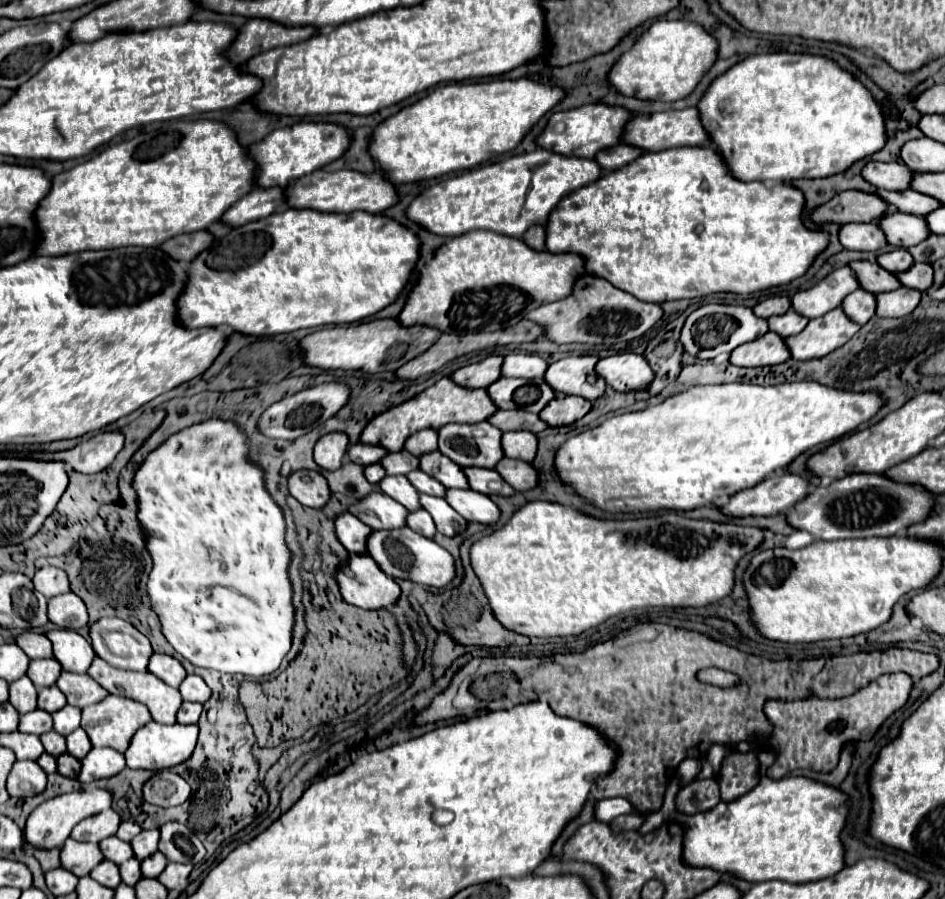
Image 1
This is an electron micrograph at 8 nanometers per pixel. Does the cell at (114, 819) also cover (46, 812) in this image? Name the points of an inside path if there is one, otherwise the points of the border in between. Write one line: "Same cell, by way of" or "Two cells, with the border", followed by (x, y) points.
Two cells, with the border (70, 836), (71, 831), (83, 819), (88, 819), (91, 815), (98, 815), (112, 808)

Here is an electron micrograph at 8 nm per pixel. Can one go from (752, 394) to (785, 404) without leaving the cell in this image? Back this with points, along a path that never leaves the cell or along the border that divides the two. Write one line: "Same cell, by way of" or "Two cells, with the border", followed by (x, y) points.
Same cell, by way of (769, 397)

